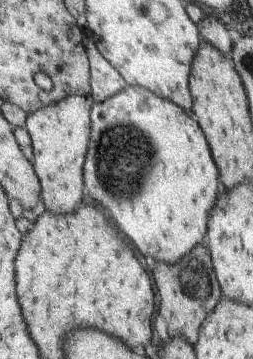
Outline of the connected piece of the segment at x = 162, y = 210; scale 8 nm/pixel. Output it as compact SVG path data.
M128 86L123 91L116 93L113 97L102 102L96 102L92 107L92 140L89 146L86 164L84 165L84 182L89 195L97 201L101 201L121 225L121 231L125 231L133 243L147 255L151 255L156 261L163 260L176 264L181 261L187 253L191 253L199 244L207 242L208 221L212 209L216 204L216 199L221 191L222 184L220 179L220 169L216 164L209 149L209 142L205 135L204 129L200 126L199 121L192 113L185 113L182 107L179 107L174 101L165 99L153 93L153 90L141 86Z

